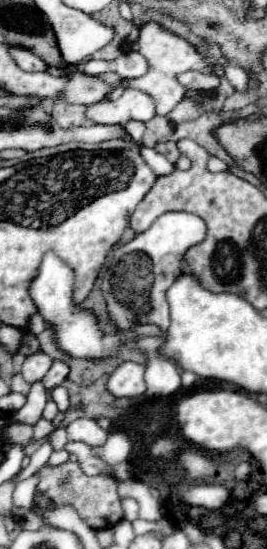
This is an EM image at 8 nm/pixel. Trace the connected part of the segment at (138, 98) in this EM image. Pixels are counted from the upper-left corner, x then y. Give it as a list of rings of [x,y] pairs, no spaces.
[[[127,87],[123,89],[123,95],[117,101],[105,101],[105,103],[91,105],[87,115],[95,119],[97,123],[117,125],[117,123],[127,123],[129,119],[149,121],[157,113],[155,113],[155,101],[149,93]]]

